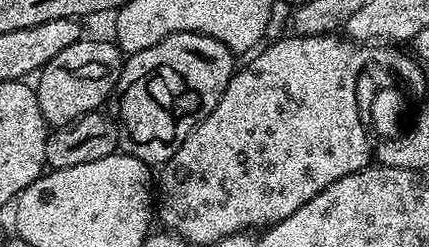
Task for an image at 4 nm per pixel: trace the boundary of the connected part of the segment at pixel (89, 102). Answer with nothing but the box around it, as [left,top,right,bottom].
[34,40,126,127]

